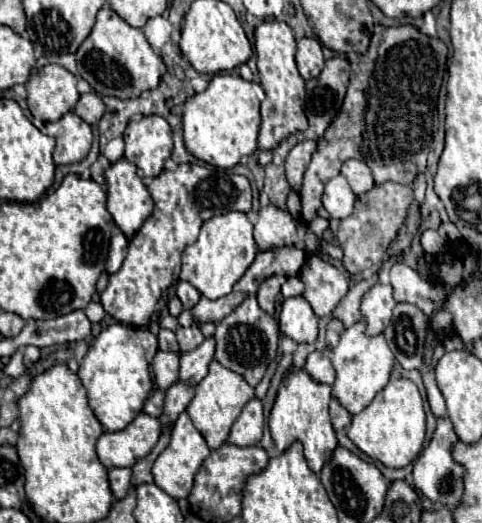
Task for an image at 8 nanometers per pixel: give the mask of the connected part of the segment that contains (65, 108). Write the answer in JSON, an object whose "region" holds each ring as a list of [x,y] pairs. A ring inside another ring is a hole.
{"region":[[[46,64],[36,70],[24,86],[28,90],[30,112],[42,122],[56,122],[62,114],[74,110],[80,98],[76,78],[58,64]]]}

